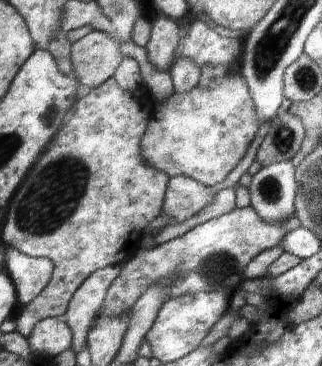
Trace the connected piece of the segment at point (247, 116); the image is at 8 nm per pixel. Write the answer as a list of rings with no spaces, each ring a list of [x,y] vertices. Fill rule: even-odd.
[[[228,73],[224,81],[214,89],[202,89],[198,85],[184,95],[173,92],[168,99],[155,104],[155,110],[148,121],[146,135],[142,139],[143,158],[146,165],[156,171],[162,171],[169,178],[183,175],[196,179],[206,187],[211,187],[224,181],[238,165],[262,123],[260,115],[256,113],[246,78],[239,74],[231,76]]]

